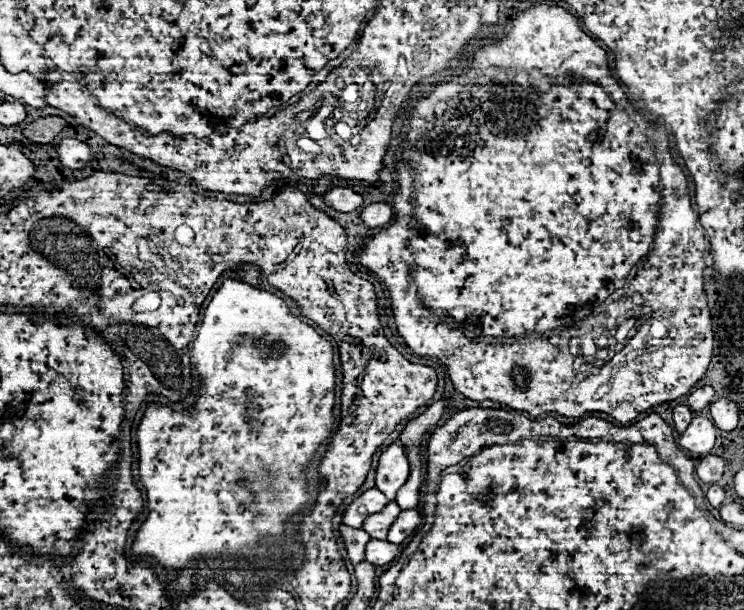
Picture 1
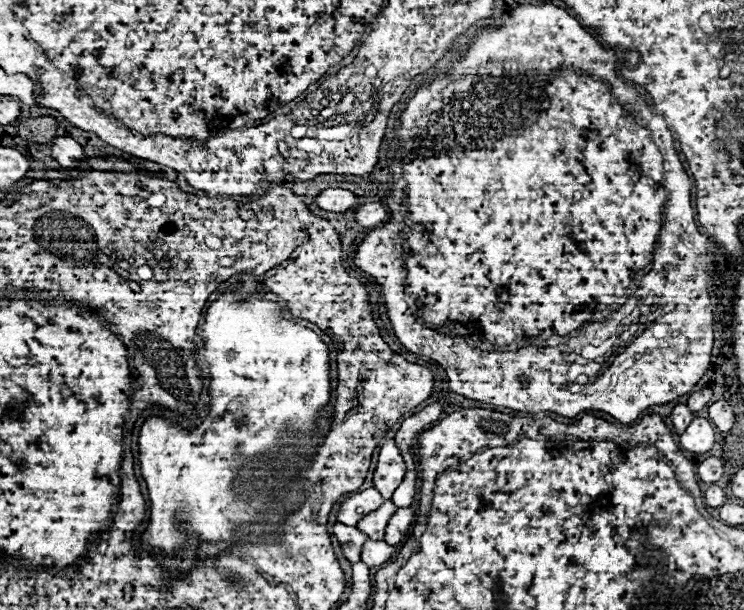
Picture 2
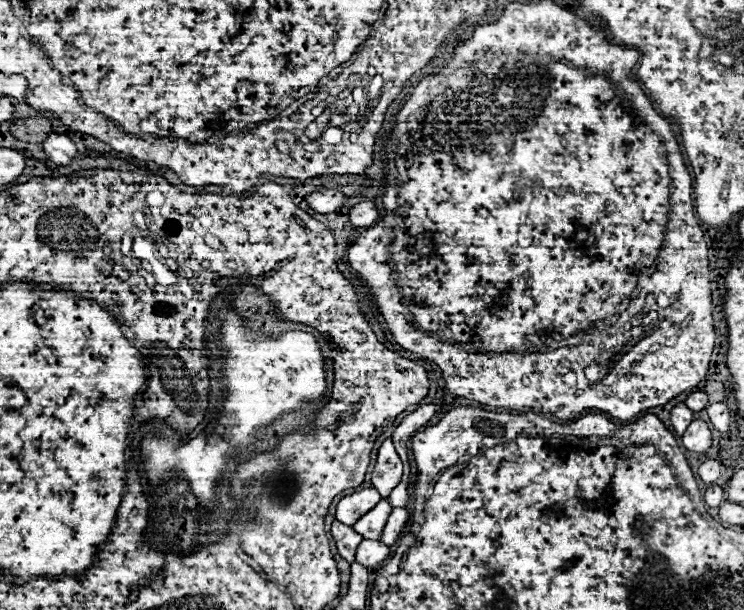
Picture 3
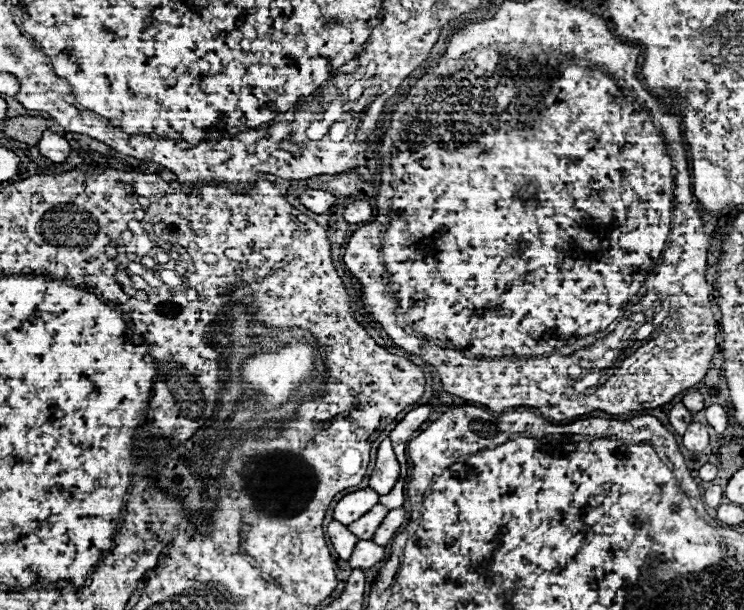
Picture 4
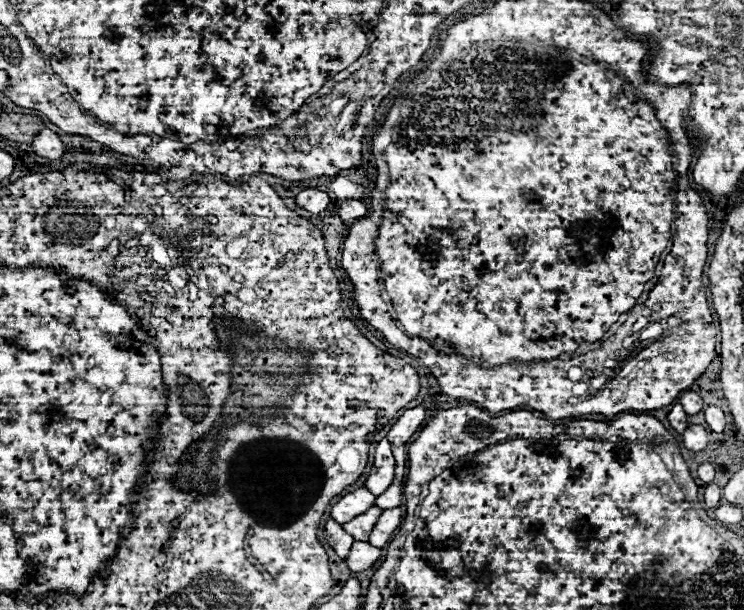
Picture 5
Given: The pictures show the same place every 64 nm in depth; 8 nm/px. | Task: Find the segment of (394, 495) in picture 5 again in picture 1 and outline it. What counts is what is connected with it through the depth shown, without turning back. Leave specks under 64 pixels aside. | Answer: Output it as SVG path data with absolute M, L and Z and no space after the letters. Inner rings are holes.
M410 460L410 478L408 484L404 484L396 496L396 502L400 504L402 510L410 510L410 508L418 508L420 502L420 486L422 480L416 480L416 460Z

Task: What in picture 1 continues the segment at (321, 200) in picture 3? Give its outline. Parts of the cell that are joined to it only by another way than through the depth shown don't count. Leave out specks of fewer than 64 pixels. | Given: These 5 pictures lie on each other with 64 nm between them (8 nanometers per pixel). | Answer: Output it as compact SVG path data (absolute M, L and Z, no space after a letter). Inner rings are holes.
M334 188L334 190L326 192L324 202L338 212L352 212L362 206L364 198L358 192L354 192L352 188Z

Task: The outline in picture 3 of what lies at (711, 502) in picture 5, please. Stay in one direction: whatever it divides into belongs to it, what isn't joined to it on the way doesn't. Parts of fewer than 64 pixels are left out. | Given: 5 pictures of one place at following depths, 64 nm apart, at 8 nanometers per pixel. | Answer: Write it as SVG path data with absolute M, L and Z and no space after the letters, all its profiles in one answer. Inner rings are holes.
M712 484L706 492L704 492L704 502L712 508L720 508L720 504L724 502L724 488Z

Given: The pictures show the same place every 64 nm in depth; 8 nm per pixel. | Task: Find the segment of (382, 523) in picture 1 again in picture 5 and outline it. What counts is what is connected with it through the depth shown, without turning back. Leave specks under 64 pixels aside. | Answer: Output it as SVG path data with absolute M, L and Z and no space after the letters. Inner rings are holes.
M372 506L370 510L366 510L362 516L350 520L350 524L344 524L342 528L354 536L354 540L362 540L366 542L366 536L370 536L370 528L374 522L378 522L378 516L382 514L382 510L378 506Z

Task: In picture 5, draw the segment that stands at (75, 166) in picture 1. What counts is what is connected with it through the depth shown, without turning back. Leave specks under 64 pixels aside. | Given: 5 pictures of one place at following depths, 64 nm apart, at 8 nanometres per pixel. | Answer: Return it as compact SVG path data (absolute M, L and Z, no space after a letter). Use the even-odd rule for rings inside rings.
M44 128L32 142L32 150L42 156L42 158L48 158L48 160L58 160L62 158L64 154L64 144L62 140L58 138L58 134L54 134L52 130Z

